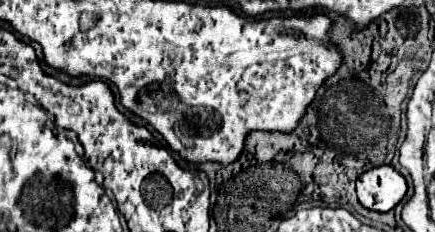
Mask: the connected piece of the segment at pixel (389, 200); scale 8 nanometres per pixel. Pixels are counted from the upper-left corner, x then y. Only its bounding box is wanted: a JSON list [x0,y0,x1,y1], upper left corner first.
[357,165,407,211]

